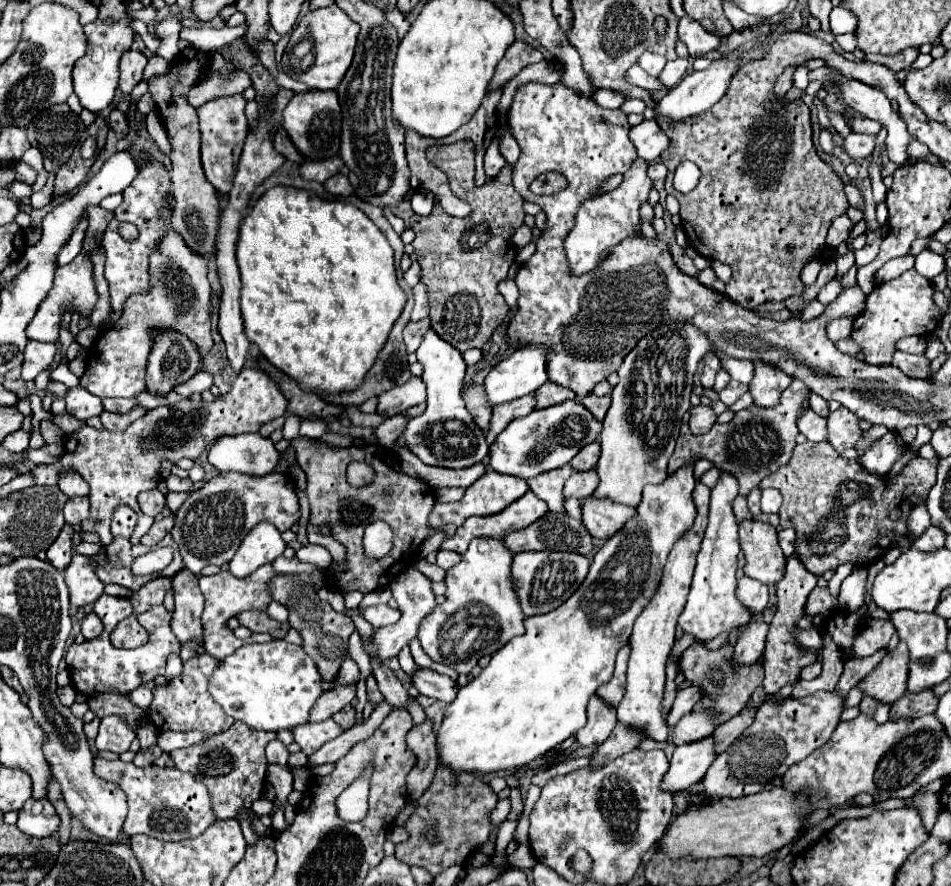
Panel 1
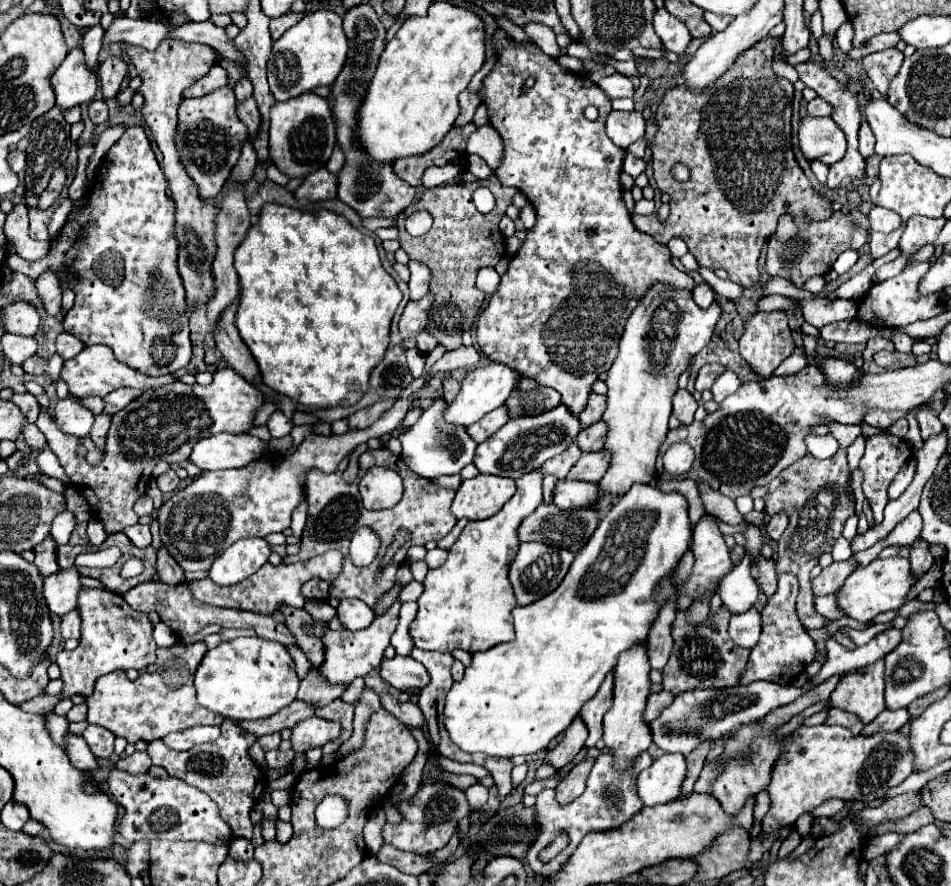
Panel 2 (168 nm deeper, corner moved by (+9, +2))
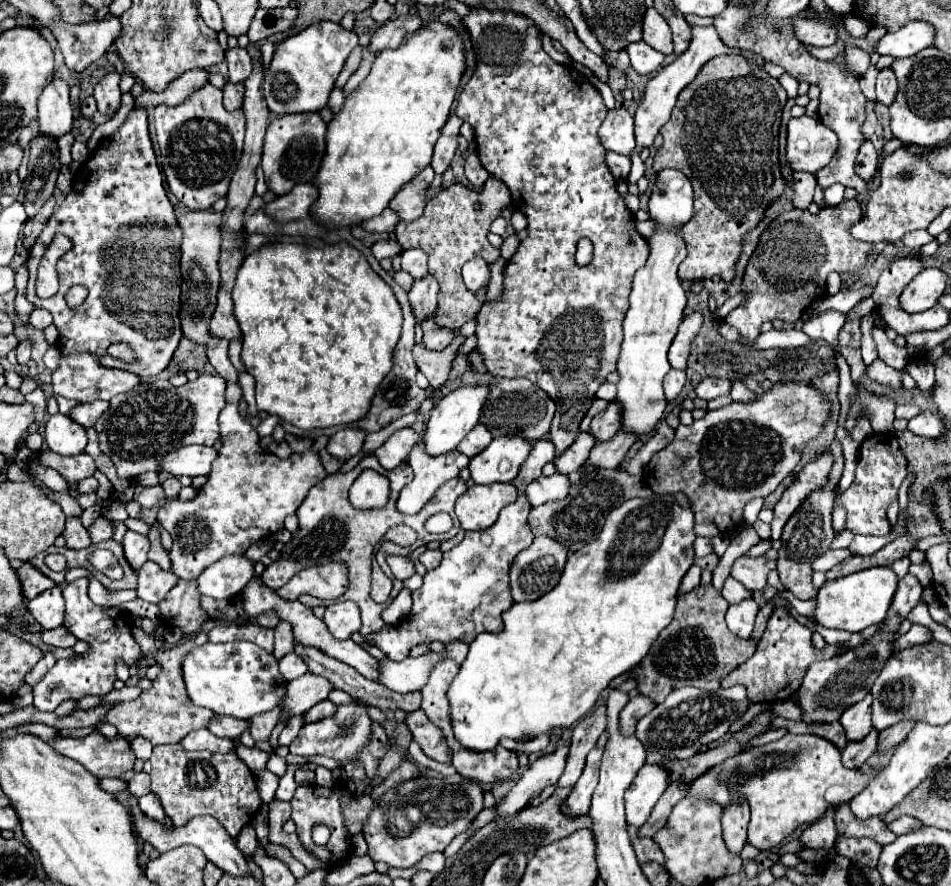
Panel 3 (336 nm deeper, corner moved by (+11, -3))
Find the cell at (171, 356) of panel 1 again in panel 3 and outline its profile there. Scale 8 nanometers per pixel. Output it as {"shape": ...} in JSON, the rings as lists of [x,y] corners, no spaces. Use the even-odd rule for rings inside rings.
{"shape":[[[138,108],[132,110],[126,122],[108,138],[104,138],[90,160],[82,164],[82,168],[74,176],[74,188],[66,196],[64,204],[52,214],[48,224],[34,246],[30,250],[30,264],[28,264],[29,279],[26,288],[26,298],[38,308],[46,308],[54,316],[54,324],[60,332],[58,348],[62,354],[76,354],[76,352],[98,352],[102,356],[104,366],[122,368],[128,372],[138,374],[140,378],[158,376],[162,370],[168,368],[180,340],[180,240],[182,232],[174,216],[174,208],[166,196],[162,186],[162,172],[156,164],[156,156],[152,150],[152,142],[148,138],[148,122],[146,110]],[[62,232],[72,240],[72,250],[68,250],[56,264],[60,288],[52,298],[40,298],[36,294],[36,272],[40,260],[48,246],[52,244],[54,236]],[[72,286],[86,286],[88,298],[78,308],[66,308],[66,292]],[[114,342],[126,342],[136,360],[122,362],[106,354],[108,346]]]}

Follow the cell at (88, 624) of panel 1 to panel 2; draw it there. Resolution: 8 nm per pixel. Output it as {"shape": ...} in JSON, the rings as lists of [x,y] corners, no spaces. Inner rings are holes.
{"shape":[[[76,611],[62,617],[60,633],[64,639],[80,639],[80,617]]]}

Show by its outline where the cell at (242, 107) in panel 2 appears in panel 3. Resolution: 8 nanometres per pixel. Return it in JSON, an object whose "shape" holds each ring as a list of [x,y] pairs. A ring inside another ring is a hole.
{"shape":[[[226,84],[224,86],[224,108],[234,112],[242,108],[242,98],[244,98],[244,84]]]}

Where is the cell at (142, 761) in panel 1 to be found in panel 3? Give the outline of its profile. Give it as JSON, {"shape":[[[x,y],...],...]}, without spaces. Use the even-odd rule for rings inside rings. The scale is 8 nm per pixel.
{"shape":[[[136,772],[134,778],[128,782],[128,792],[134,794],[136,798],[148,794],[150,792],[150,776],[146,772]]]}

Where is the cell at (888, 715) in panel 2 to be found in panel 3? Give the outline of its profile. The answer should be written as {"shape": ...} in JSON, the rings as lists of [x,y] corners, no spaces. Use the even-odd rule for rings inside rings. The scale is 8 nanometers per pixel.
{"shape":[[[872,730],[862,742],[848,742],[842,750],[842,764],[846,768],[860,768],[874,752],[878,744],[878,730]]]}

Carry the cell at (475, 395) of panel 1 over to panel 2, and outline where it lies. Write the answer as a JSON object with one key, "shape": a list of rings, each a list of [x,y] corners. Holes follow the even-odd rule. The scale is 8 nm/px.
{"shape":[[[446,377],[446,379],[442,381],[442,397],[444,397],[446,401],[452,401],[452,397],[456,397],[458,389],[460,389],[460,383],[458,383],[456,379]]]}

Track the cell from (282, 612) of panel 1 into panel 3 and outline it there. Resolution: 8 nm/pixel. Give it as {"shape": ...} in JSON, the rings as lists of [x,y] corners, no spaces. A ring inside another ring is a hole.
{"shape":[[[280,622],[274,628],[274,656],[280,660],[284,654],[292,652],[292,624]]]}

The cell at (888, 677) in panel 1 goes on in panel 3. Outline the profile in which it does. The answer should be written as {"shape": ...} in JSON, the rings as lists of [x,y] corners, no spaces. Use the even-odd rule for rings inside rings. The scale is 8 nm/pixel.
{"shape":[[[868,694],[864,700],[856,702],[854,706],[842,712],[840,724],[844,726],[848,740],[862,740],[872,730],[870,706],[872,706],[872,694]]]}

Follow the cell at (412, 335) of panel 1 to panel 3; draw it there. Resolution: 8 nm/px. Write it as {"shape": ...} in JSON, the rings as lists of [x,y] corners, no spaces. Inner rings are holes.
{"shape":[[[426,276],[424,280],[416,280],[412,284],[412,290],[408,292],[412,310],[414,310],[414,318],[416,322],[424,322],[426,318],[432,316],[432,312],[436,310],[436,298],[438,298],[438,282],[434,276]]]}

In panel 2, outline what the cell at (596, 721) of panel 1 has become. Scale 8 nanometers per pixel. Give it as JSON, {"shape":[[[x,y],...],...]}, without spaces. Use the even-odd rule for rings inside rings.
{"shape":[[[576,717],[572,725],[564,731],[564,739],[552,751],[546,753],[546,763],[552,765],[554,769],[562,769],[566,763],[578,757],[586,737],[588,737],[588,729],[584,729],[584,723],[580,721],[580,717]]]}

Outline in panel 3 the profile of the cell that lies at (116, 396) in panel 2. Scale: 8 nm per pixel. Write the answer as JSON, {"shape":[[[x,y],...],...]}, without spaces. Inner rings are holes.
{"shape":[[[92,402],[92,404],[78,404],[72,412],[70,412],[70,418],[80,422],[84,428],[90,428],[96,424],[96,420],[102,416],[102,412],[106,410],[108,402]]]}

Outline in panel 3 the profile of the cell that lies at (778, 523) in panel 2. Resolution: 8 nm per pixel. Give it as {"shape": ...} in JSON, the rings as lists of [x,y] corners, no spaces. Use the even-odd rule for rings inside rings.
{"shape":[[[824,452],[822,456],[818,456],[816,460],[812,460],[810,464],[806,464],[794,484],[782,494],[780,502],[776,504],[774,508],[774,520],[772,520],[772,540],[780,540],[780,534],[782,534],[782,528],[784,524],[788,522],[788,518],[792,516],[792,512],[802,504],[802,500],[816,488],[820,488],[828,474],[830,474],[830,468],[832,468],[832,454],[830,452]]]}

